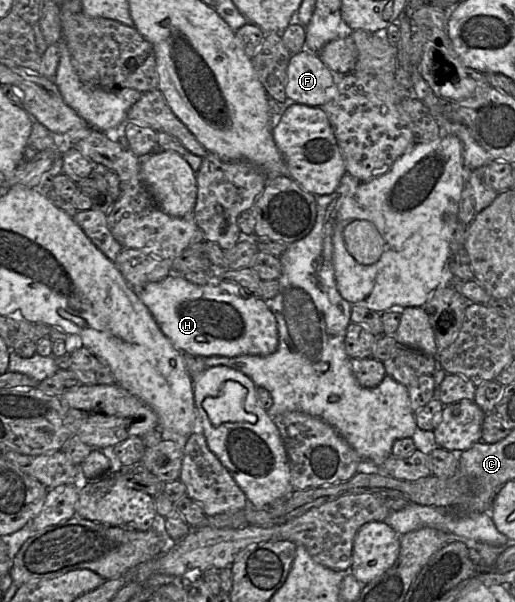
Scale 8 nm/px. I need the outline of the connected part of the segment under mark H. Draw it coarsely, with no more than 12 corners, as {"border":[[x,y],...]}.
{"border":[[180,275],[139,298],[182,352],[267,356],[263,298]]}

